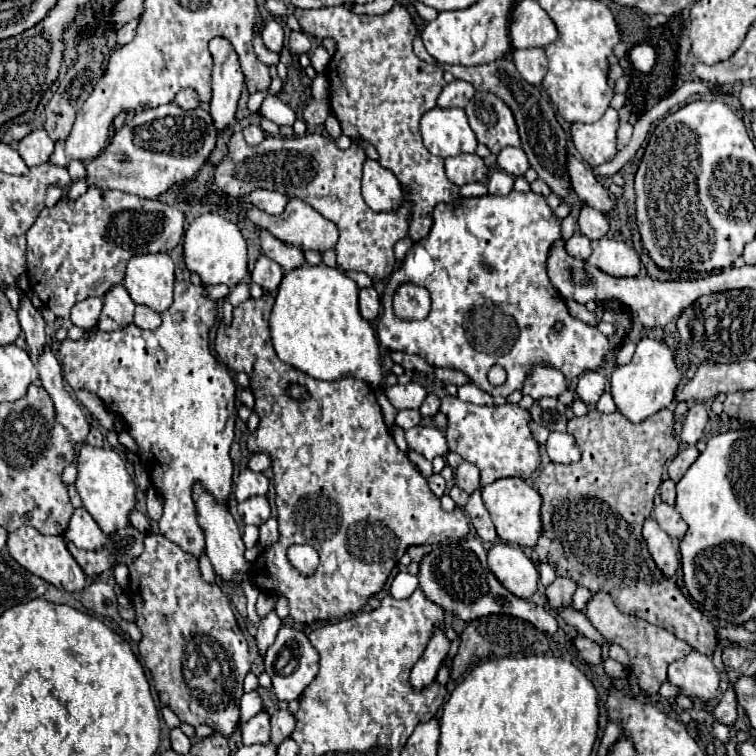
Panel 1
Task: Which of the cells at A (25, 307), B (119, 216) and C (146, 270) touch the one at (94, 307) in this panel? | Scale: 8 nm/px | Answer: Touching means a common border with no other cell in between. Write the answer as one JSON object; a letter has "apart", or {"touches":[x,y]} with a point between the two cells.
{"A":"apart","B":{"touches":[82,300]},"C":"apart"}

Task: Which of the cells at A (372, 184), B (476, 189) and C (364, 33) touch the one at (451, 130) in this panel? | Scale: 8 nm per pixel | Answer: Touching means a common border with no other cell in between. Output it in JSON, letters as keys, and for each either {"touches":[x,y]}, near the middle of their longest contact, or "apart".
{"A":"apart","B":"apart","C":{"touches":[422,137]}}

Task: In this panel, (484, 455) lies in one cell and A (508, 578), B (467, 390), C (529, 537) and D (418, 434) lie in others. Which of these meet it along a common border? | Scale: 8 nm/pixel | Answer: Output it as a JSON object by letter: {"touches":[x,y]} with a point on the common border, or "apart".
{"A":"apart","B":{"touches":[471,402]},"C":{"touches":[504,477]},"D":{"touches":[446,441]}}

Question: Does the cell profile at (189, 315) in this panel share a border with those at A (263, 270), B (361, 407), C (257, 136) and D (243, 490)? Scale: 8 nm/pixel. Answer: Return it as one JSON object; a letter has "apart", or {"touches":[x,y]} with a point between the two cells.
{"A":"apart","B":{"touches":[220,361]},"C":"apart","D":{"touches":[234,482]}}

